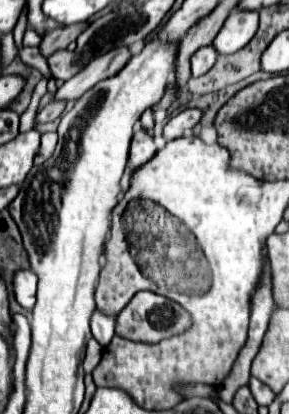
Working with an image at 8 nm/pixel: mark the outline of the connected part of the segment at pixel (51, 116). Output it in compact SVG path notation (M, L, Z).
M53 102L53 104L47 104L43 110L39 110L39 114L35 116L35 124L45 124L45 122L53 122L61 116L65 108L65 102Z

